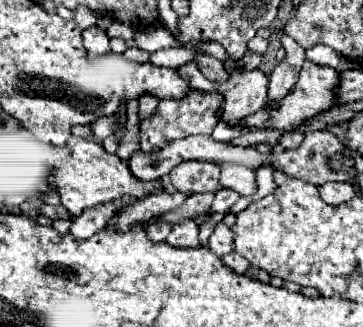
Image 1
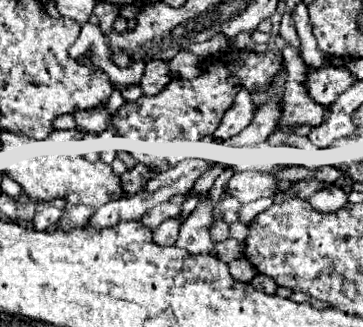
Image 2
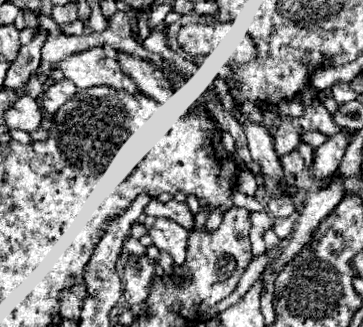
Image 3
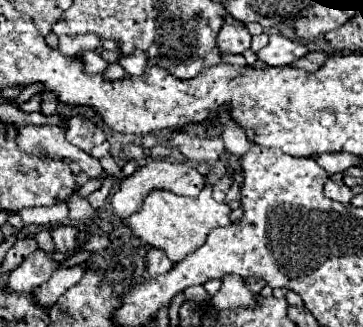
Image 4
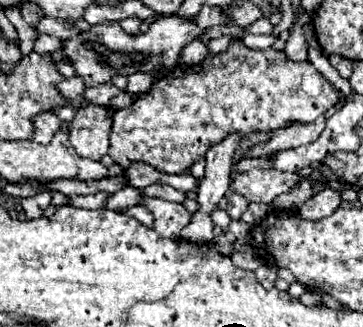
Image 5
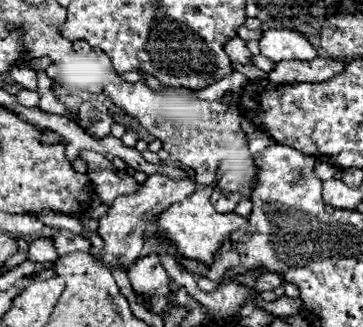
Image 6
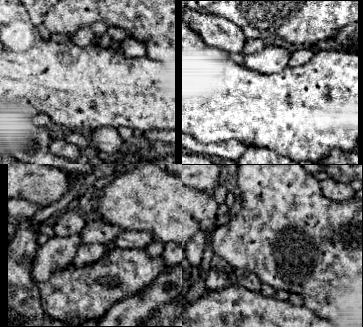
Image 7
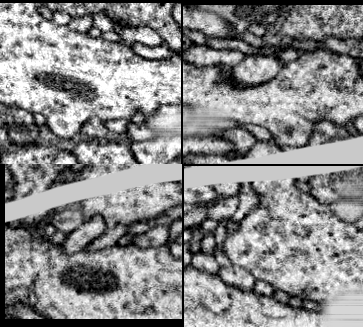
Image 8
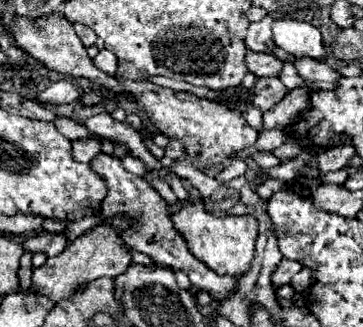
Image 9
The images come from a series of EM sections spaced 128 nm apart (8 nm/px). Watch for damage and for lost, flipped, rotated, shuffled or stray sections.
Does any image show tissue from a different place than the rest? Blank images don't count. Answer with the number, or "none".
3

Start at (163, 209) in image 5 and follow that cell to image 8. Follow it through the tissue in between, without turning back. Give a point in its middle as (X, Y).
(158, 235)

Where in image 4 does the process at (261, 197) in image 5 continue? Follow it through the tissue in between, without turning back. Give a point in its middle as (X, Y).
(178, 178)

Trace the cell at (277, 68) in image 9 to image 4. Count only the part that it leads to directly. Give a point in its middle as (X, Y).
(234, 39)

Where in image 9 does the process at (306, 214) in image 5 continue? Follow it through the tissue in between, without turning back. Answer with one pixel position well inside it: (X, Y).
(333, 199)

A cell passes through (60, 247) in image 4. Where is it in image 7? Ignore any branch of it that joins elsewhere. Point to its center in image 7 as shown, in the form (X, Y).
(72, 224)

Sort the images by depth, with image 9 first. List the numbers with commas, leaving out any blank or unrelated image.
9, 6, 4, 7, 8, 1, 2, 5

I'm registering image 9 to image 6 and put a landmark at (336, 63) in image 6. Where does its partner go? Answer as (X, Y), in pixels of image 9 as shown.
(337, 63)

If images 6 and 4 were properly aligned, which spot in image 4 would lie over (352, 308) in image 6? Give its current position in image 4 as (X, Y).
(352, 307)

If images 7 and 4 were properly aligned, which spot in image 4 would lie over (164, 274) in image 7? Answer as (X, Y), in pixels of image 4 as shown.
(156, 275)

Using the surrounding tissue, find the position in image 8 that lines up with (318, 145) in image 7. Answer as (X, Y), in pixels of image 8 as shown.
(321, 135)

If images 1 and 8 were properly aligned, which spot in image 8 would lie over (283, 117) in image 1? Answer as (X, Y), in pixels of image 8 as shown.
(281, 108)

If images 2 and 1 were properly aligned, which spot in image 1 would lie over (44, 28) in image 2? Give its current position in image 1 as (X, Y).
(46, 40)

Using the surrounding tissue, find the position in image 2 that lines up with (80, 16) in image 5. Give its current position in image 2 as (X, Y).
(79, 7)

